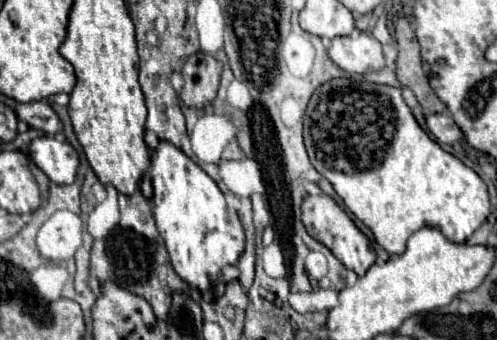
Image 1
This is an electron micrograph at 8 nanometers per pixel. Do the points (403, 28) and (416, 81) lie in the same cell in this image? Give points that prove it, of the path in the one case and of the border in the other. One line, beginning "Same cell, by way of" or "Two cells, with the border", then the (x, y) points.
Same cell, by way of (409, 55)

